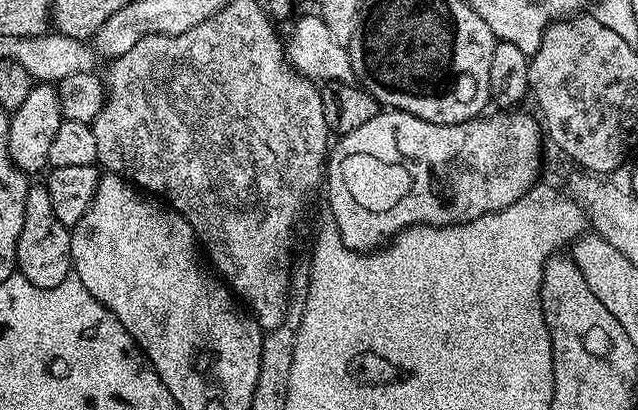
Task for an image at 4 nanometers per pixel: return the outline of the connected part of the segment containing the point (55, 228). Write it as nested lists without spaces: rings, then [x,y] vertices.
[[[29,186],[26,193],[26,217],[22,217],[22,233],[18,233],[16,271],[38,289],[54,289],[73,274],[69,227],[54,214],[47,186]]]

